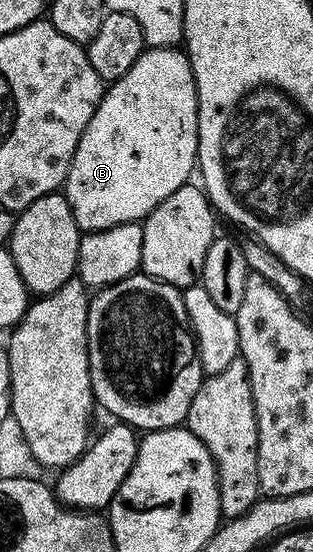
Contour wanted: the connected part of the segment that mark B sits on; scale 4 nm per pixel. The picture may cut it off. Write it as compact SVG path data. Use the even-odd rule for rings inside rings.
M148 47L140 54L138 61L134 61L134 65L130 65L130 73L126 73L126 77L122 77L117 83L111 84L105 90L104 100L98 105L94 117L90 117L90 125L86 125L86 129L74 149L74 157L68 170L68 177L64 180L62 191L68 197L68 203L72 206L74 213L74 221L80 226L81 232L101 231L123 223L140 223L162 200L170 197L170 193L174 193L174 189L189 182L193 178L194 168L198 163L196 158L196 150L198 149L197 125L196 82L187 54L176 47Z

